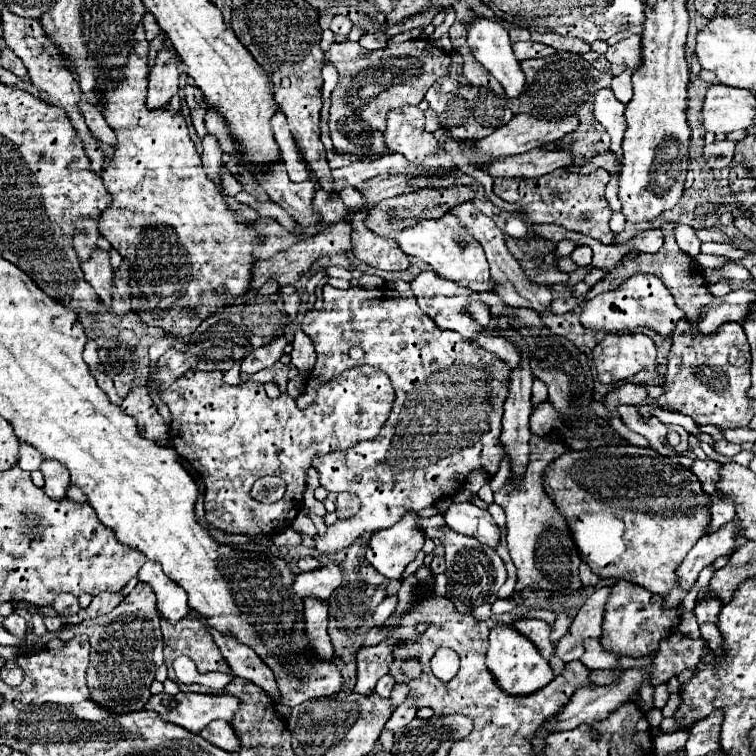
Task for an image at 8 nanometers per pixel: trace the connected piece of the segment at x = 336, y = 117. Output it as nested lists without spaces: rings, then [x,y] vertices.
[[[415,39],[405,43],[389,43],[383,49],[367,51],[359,43],[333,43],[325,53],[327,63],[333,63],[339,81],[331,93],[329,129],[333,147],[345,147],[345,143],[361,143],[369,155],[385,151],[383,131],[389,109],[401,109],[405,105],[419,105],[427,89],[443,75],[449,75],[451,57],[437,49],[431,41]]]

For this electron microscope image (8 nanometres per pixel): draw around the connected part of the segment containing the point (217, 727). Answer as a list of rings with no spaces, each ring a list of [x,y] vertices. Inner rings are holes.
[[[211,721],[211,725],[207,725],[199,735],[211,745],[225,749],[229,753],[235,753],[239,749],[239,737],[227,721]]]

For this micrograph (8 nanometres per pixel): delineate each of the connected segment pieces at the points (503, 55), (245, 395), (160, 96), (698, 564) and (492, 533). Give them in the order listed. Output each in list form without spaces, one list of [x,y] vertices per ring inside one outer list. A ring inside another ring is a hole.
[[[477,17],[469,25],[467,43],[475,59],[501,83],[507,97],[519,97],[525,87],[521,61],[515,57],[509,33],[499,23]]]
[[[361,365],[361,367],[355,367],[355,369],[347,369],[347,373],[341,373],[341,375],[333,377],[331,381],[327,381],[327,385],[319,387],[319,391],[317,391],[317,403],[311,403],[307,409],[299,409],[299,407],[295,405],[295,399],[289,397],[287,393],[281,393],[277,399],[269,399],[261,383],[245,381],[245,383],[239,383],[239,385],[227,385],[227,383],[223,381],[223,377],[221,377],[219,371],[197,371],[197,369],[191,369],[191,371],[187,371],[187,373],[183,373],[183,377],[179,377],[179,381],[171,383],[165,391],[161,391],[159,397],[161,397],[161,401],[163,401],[163,403],[169,407],[169,411],[171,411],[171,419],[173,419],[173,421],[171,421],[169,439],[171,439],[171,443],[173,443],[175,451],[177,451],[183,459],[187,459],[187,461],[197,469],[197,473],[201,475],[201,479],[203,479],[203,483],[205,483],[205,517],[207,517],[207,521],[209,521],[213,527],[217,527],[217,529],[221,529],[221,531],[225,531],[225,533],[269,535],[269,537],[271,537],[271,535],[281,533],[283,529],[287,529],[287,527],[293,523],[293,519],[297,517],[297,513],[299,513],[299,509],[301,509],[301,505],[303,505],[301,499],[303,499],[305,477],[307,477],[307,469],[311,467],[311,459],[313,459],[315,455],[327,455],[327,453],[331,453],[331,451],[345,451],[345,449],[357,445],[359,441],[377,437],[379,429],[383,427],[383,423],[387,421],[387,417],[389,417],[389,413],[391,413],[391,407],[393,407],[393,401],[395,401],[395,391],[393,391],[391,381],[389,381],[389,377],[387,377],[385,373],[381,373],[381,371],[375,369],[375,367]],[[265,475],[277,475],[277,477],[285,479],[285,485],[287,485],[287,503],[271,503],[271,505],[265,505],[265,503],[259,503],[259,501],[251,499],[249,491],[251,491],[253,483],[255,483],[259,477],[265,477]]]
[[[163,47],[157,53],[155,65],[149,71],[149,109],[161,109],[179,91],[179,65],[181,57],[173,47]]]
[[[727,523],[721,531],[713,535],[703,535],[679,565],[679,571],[677,571],[679,587],[683,591],[689,591],[695,583],[695,577],[707,563],[713,563],[717,557],[735,549],[737,545],[735,539],[737,539],[735,523]]]
[[[453,503],[447,513],[445,513],[445,523],[447,527],[451,527],[453,531],[457,533],[463,533],[463,535],[471,535],[475,539],[479,539],[481,543],[489,545],[489,547],[497,547],[499,545],[499,527],[497,523],[493,521],[493,517],[489,515],[487,509],[479,509],[477,505],[473,503]]]

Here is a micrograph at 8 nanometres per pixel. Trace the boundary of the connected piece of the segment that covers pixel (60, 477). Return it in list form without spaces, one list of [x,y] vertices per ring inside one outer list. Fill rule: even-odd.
[[[43,461],[41,463],[41,473],[45,479],[43,491],[53,497],[53,499],[63,499],[67,485],[69,485],[69,473],[59,461]]]

